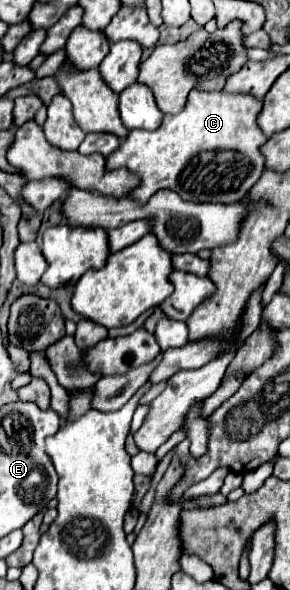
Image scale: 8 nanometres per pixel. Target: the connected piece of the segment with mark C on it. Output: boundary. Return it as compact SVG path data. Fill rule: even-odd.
M192 90L188 94L186 106L178 114L164 114L158 130L132 130L124 138L122 146L106 158L106 170L126 168L136 174L140 178L140 184L130 190L130 196L138 202L146 202L160 188L174 190L176 194L180 194L180 198L190 202L236 202L258 182L264 168L260 146L266 142L266 136L256 124L260 108L262 102L250 94Z

